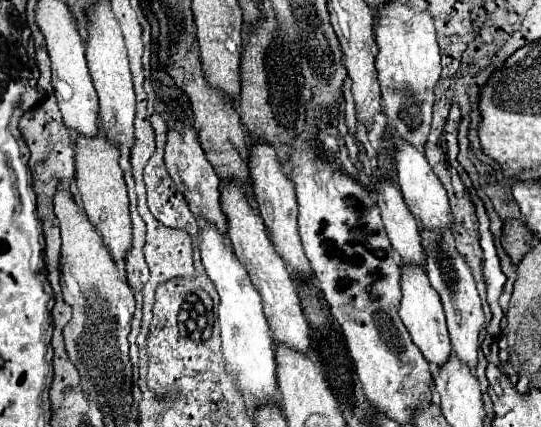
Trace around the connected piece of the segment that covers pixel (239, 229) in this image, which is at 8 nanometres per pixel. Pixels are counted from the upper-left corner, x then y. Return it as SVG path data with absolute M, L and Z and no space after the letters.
M230 180L228 184L220 184L220 206L224 210L224 216L228 218L228 236L232 240L234 252L236 252L236 256L240 256L240 262L248 268L250 280L262 296L264 314L268 318L268 326L272 328L274 340L282 342L282 344L290 344L292 348L296 348L300 352L306 352L310 346L308 322L300 308L296 282L292 280L290 272L286 270L284 260L276 254L272 242L268 240L266 226L264 226L260 214L256 212L256 208L252 206L250 196L246 194L246 190L240 184Z

